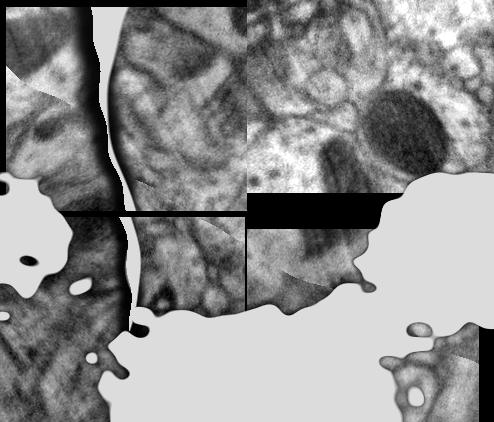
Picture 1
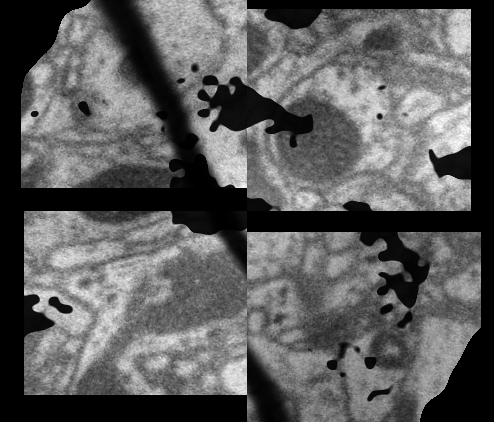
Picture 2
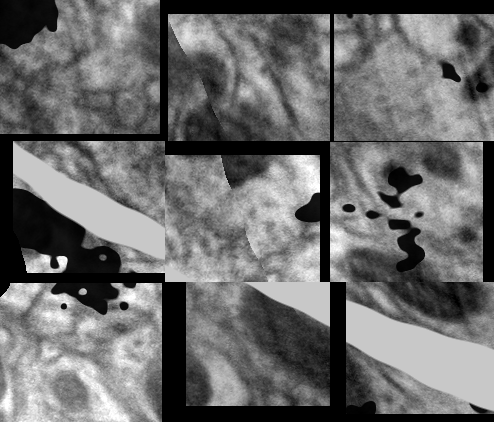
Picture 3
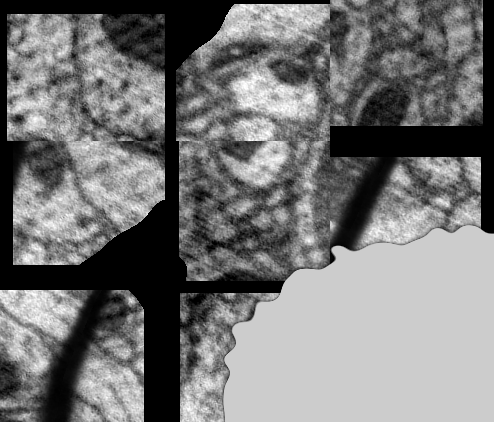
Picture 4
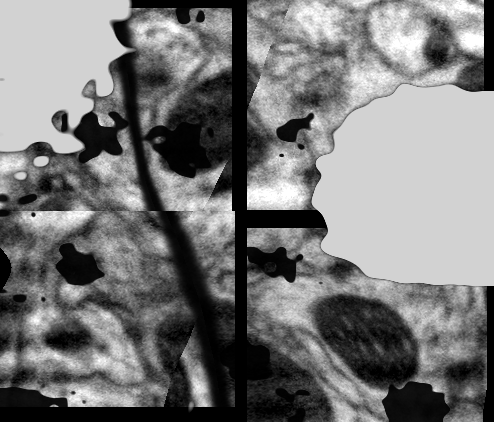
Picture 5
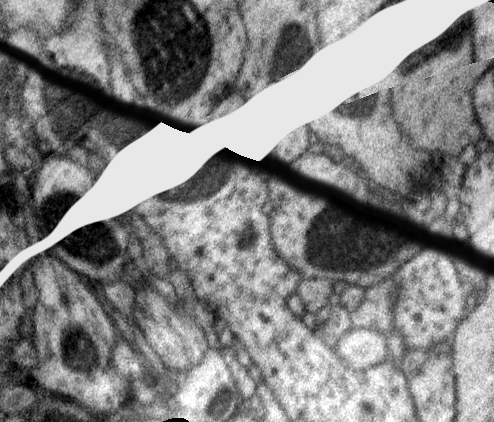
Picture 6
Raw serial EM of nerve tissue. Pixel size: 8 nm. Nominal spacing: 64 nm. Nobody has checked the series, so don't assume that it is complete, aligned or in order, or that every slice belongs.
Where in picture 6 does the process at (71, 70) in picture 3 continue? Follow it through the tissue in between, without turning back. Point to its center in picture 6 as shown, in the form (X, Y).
(359, 347)

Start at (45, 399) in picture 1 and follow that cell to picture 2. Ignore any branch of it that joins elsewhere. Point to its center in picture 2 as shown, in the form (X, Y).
(66, 257)

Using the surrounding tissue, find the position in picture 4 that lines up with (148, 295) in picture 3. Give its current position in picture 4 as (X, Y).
(461, 47)

